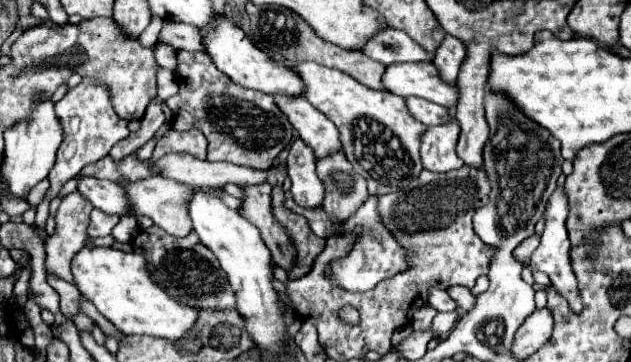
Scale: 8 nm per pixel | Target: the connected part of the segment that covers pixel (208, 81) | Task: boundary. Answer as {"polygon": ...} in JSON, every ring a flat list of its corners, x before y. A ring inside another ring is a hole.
{"polygon":[[178,52,176,80,180,92,166,100,166,106,174,114,172,128,202,130,208,140,208,160,228,160,238,166,252,166,254,170,268,170,274,158,290,144,292,124,278,110,272,96,260,94,258,90,248,90,236,86,226,74,216,70,208,54,204,52]]}

